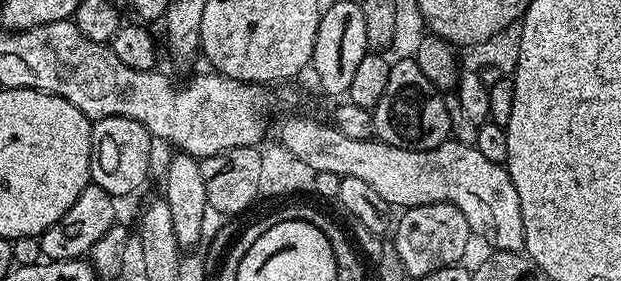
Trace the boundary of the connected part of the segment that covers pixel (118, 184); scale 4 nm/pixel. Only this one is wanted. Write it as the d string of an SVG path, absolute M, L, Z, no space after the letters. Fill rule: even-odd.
M105 117L91 124L90 134L92 135L91 182L104 187L104 191L108 191L114 199L136 192L150 173L150 144L152 144L150 132L140 123L136 123L136 119Z

